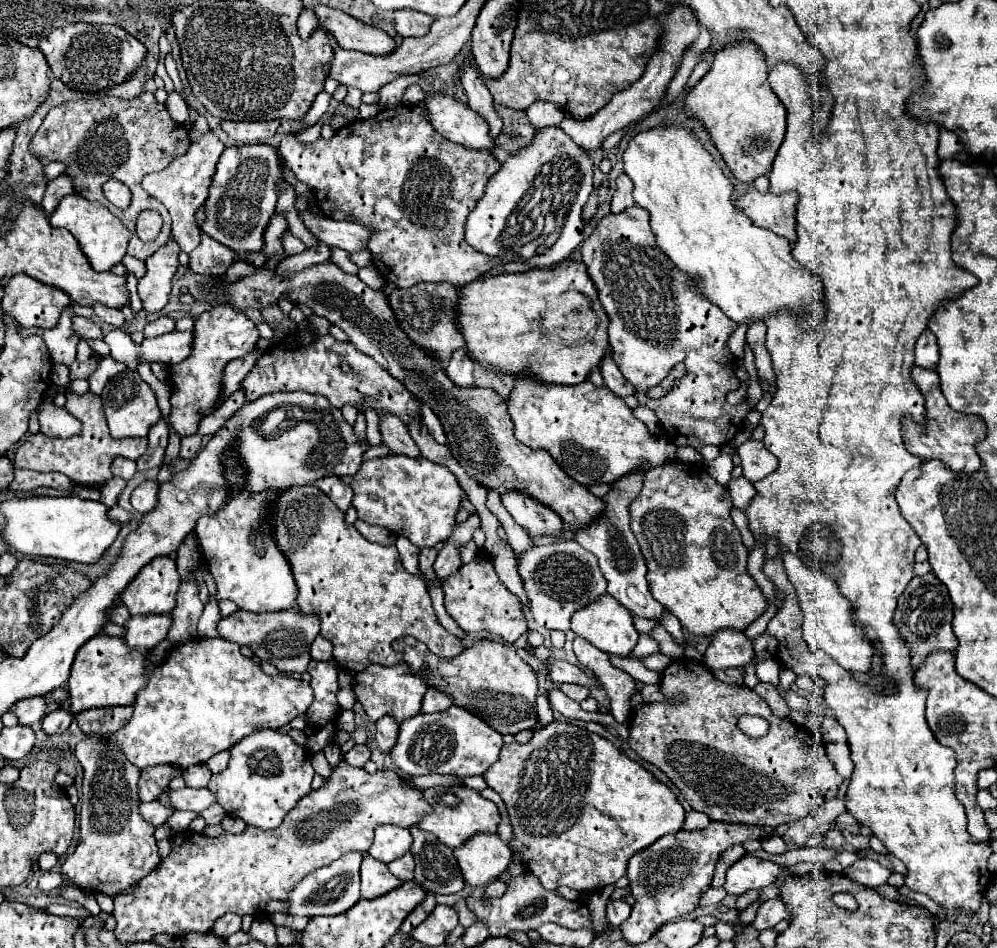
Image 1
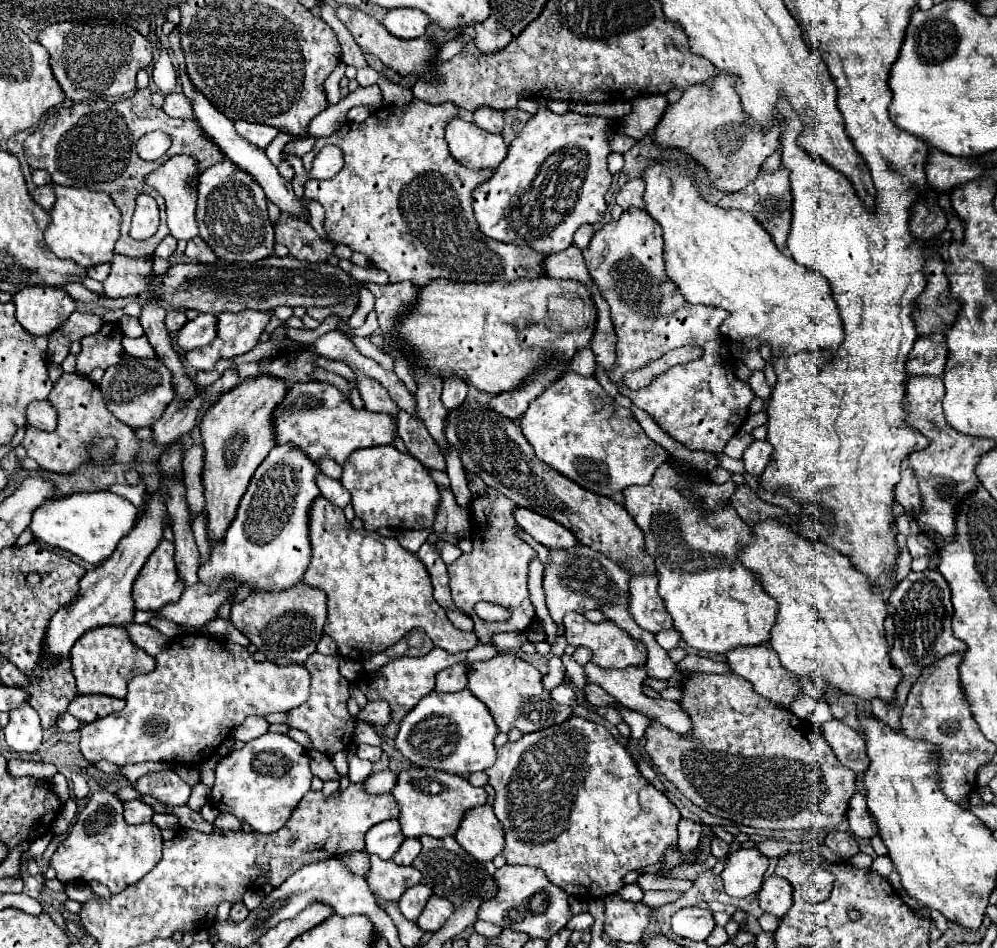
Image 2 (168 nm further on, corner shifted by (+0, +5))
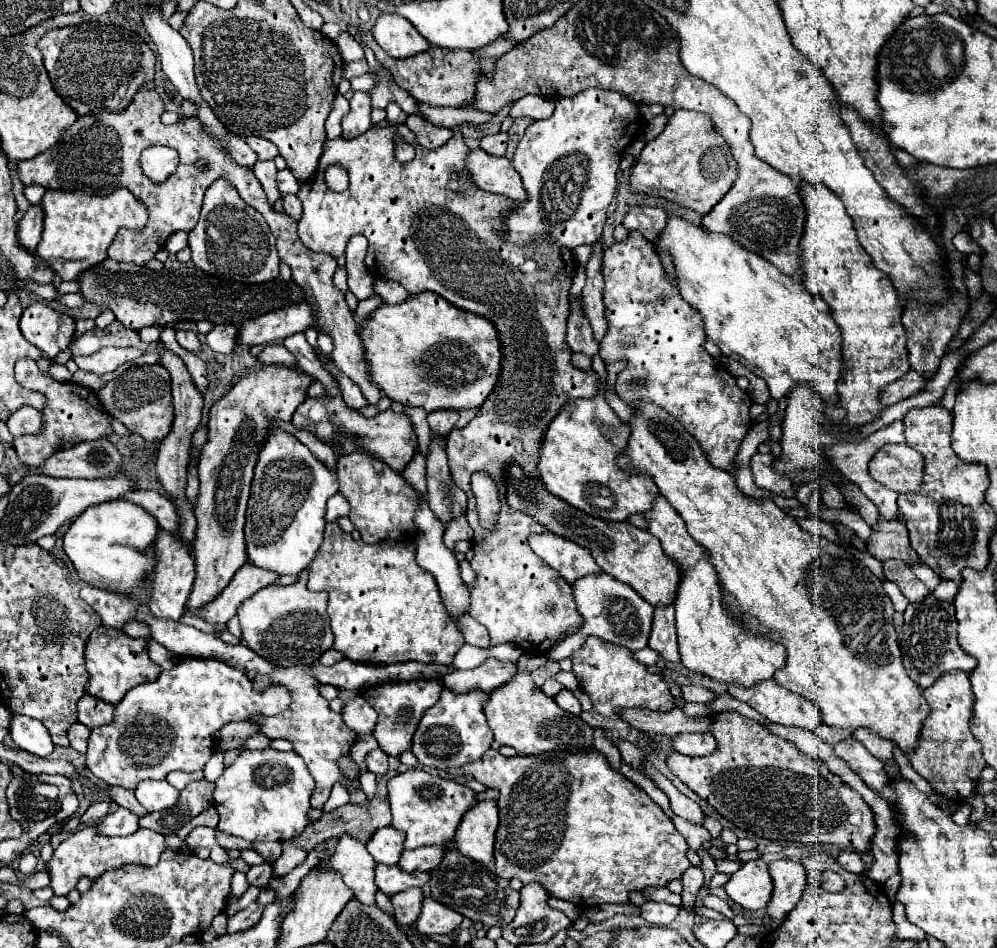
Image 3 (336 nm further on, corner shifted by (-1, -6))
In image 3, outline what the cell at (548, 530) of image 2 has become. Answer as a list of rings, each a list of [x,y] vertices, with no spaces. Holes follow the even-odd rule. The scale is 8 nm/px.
[[[537,534],[529,538],[531,550],[543,558],[551,568],[555,568],[569,584],[575,580],[587,576],[587,574],[601,574],[601,568],[595,564],[593,556],[573,544],[571,540],[565,540],[557,534]]]

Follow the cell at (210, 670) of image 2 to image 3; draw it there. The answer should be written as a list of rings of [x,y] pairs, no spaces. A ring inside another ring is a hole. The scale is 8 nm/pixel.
[[[185,658],[173,670],[161,672],[155,682],[139,684],[131,688],[123,700],[115,706],[115,718],[111,724],[95,728],[89,738],[85,754],[85,766],[105,784],[135,790],[141,780],[163,780],[169,772],[197,772],[201,770],[213,752],[213,734],[219,732],[231,720],[247,720],[253,714],[275,716],[289,706],[289,692],[281,686],[271,686],[265,692],[255,692],[251,680],[237,668],[227,666],[221,660]]]

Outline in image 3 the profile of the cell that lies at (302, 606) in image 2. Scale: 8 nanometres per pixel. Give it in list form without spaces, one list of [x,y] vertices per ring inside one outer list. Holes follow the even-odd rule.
[[[307,576],[291,586],[265,586],[261,592],[241,602],[241,608],[237,610],[243,642],[277,666],[313,664],[333,646],[333,632],[327,616],[327,592],[311,592],[305,582]]]

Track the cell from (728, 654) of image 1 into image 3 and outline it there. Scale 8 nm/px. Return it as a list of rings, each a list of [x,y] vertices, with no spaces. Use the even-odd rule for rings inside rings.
[[[765,680],[765,684],[757,684],[757,688],[729,688],[729,694],[775,724],[817,732],[823,722],[821,710],[817,710],[815,704],[809,704],[803,696],[785,692],[775,680]]]

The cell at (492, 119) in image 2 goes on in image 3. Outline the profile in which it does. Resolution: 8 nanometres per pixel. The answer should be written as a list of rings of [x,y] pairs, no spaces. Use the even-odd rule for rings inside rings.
[[[499,132],[499,134],[487,134],[481,138],[481,150],[489,152],[491,156],[505,156],[509,136]]]

